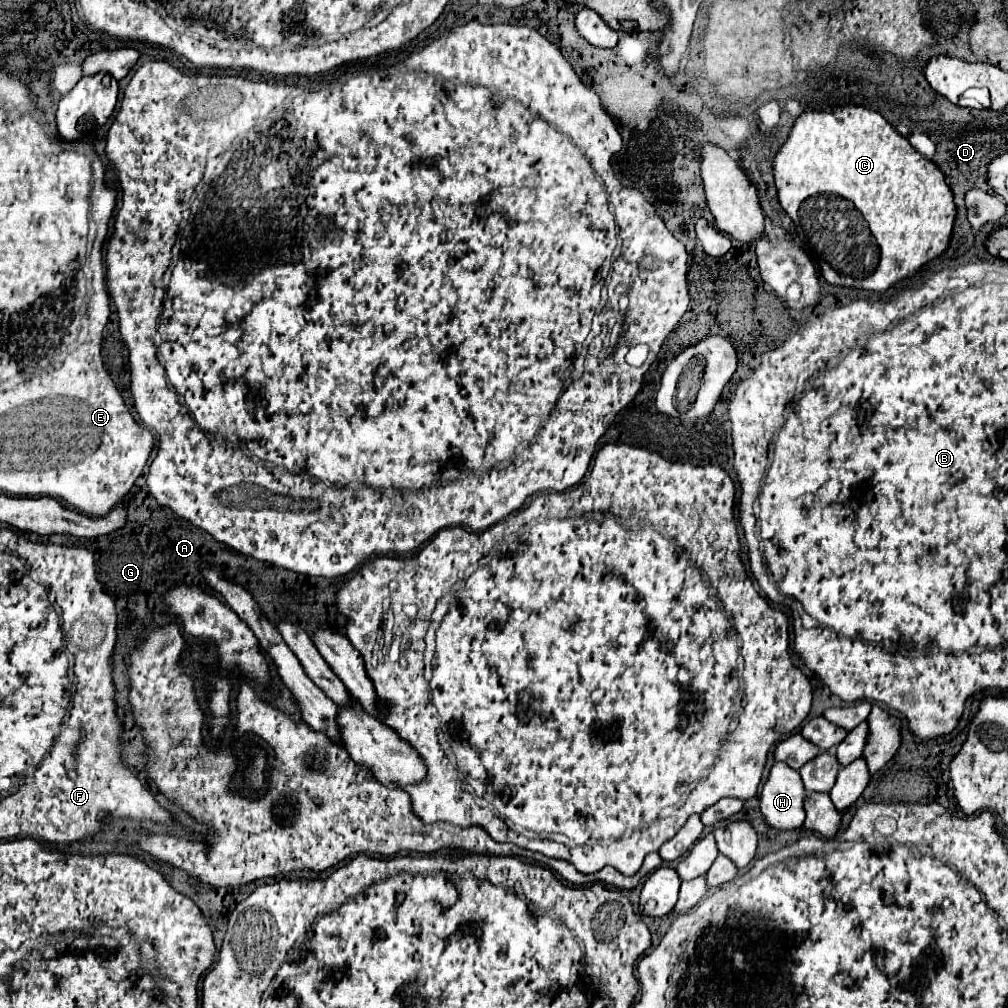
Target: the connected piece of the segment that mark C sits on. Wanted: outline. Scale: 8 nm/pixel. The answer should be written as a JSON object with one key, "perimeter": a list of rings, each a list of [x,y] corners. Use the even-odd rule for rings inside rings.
{"perimeter":[[[848,105],[836,109],[836,113],[806,109],[794,121],[788,141],[774,159],[774,179],[780,205],[794,219],[800,239],[804,239],[806,233],[814,255],[822,259],[819,262],[821,275],[830,285],[884,293],[894,283],[916,275],[926,263],[950,247],[956,205],[942,171],[924,159],[880,113],[866,107]]]}

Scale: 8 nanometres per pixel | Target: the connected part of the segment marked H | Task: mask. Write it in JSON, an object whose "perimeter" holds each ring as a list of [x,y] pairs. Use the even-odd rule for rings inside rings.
{"perimeter":[[[774,763],[760,793],[760,811],[770,827],[796,829],[804,823],[804,785],[798,771],[784,763]]]}

